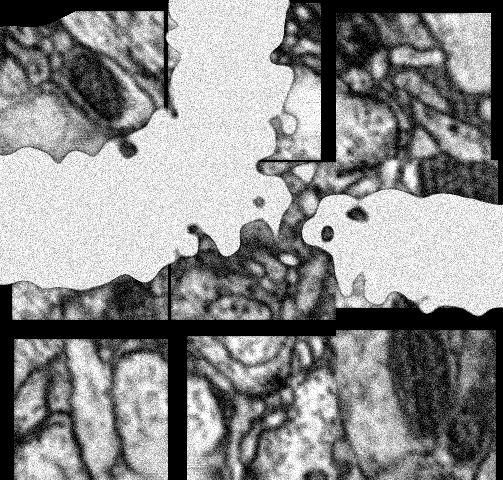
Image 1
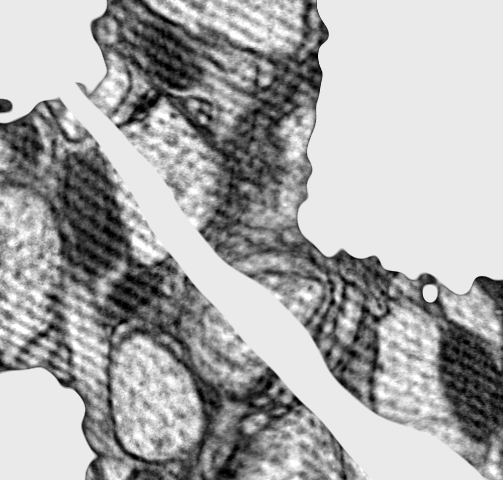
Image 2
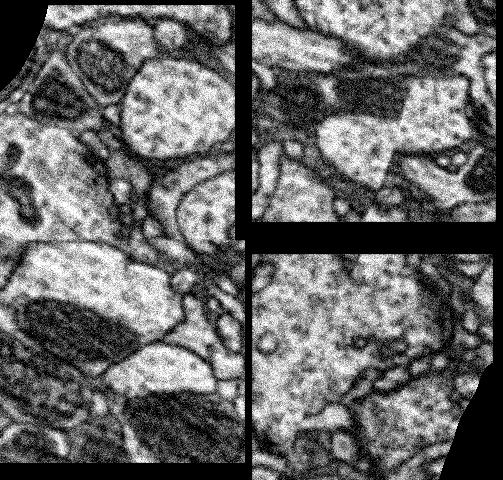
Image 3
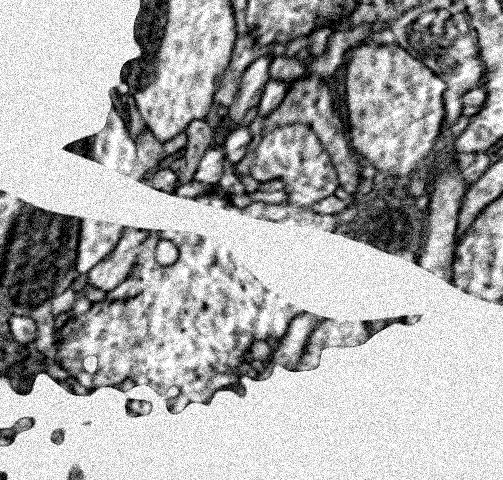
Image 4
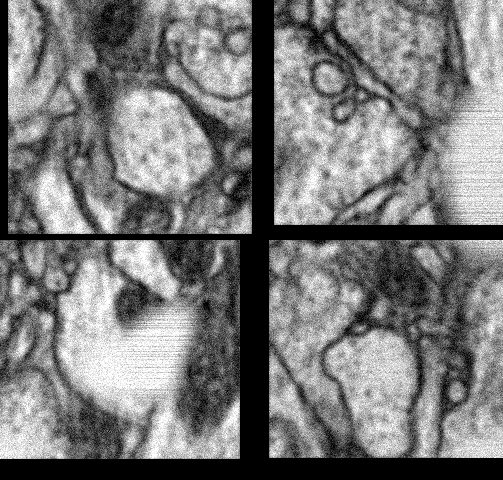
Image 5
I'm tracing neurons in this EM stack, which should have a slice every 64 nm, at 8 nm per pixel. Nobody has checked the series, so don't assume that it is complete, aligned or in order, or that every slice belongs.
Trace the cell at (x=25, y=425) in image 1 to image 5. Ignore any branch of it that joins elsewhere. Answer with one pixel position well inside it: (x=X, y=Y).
(x=52, y=64)

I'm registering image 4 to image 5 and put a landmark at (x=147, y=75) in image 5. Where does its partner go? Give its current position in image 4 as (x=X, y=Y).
(x=376, y=173)

